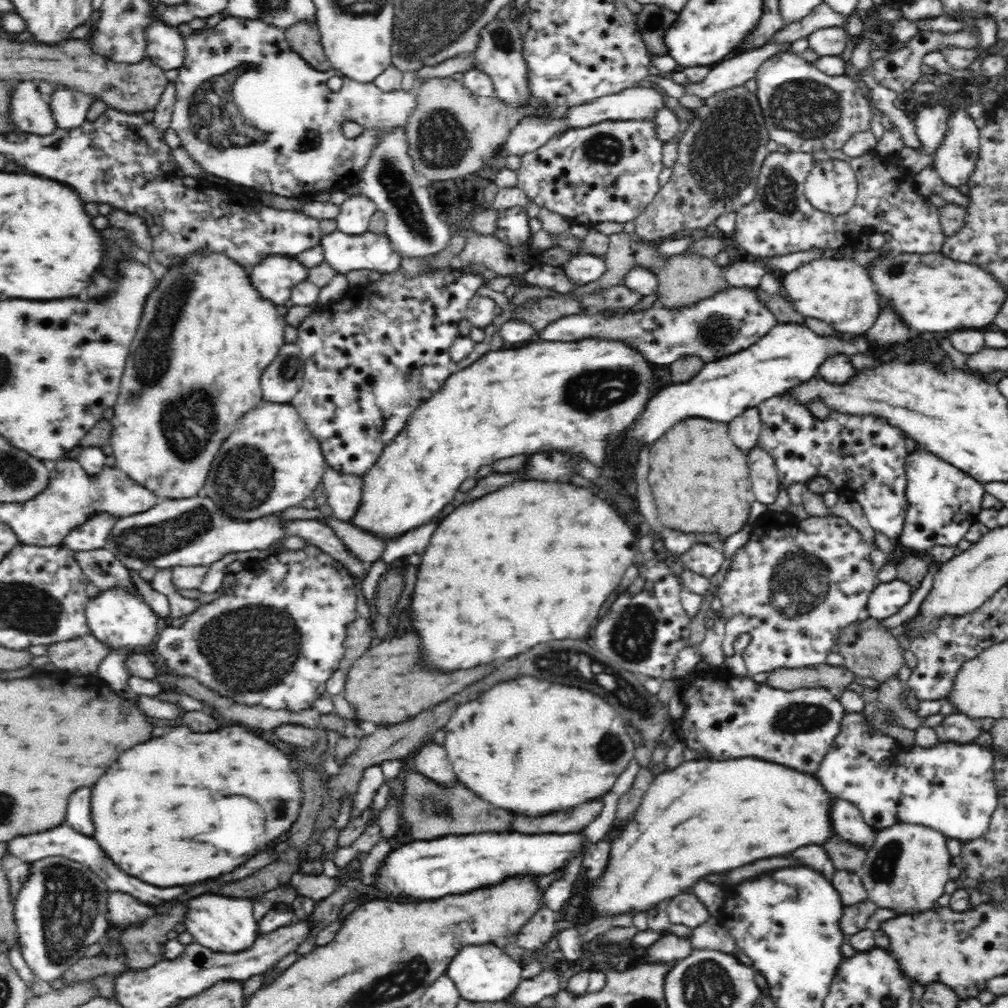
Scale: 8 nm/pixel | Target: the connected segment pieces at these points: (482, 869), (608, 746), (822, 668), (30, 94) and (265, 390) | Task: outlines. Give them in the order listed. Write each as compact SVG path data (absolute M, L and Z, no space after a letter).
M482 832L482 834L450 834L446 838L438 840L409 840L402 841L400 846L393 849L386 858L386 867L383 867L381 875L378 876L376 888L385 892L388 896L404 896L414 899L438 899L444 896L462 896L476 890L492 888L496 884L502 884L510 878L524 878L524 876L546 876L552 870L560 868L574 852L580 848L582 836L576 834L502 834L502 832Z
M530 676L496 684L478 700L462 704L452 713L444 731L443 747L459 783L498 808L522 812L526 816L566 812L578 804L606 796L618 776L634 760L636 751L622 715L608 702L588 690Z
M816 664L808 668L776 668L766 674L764 684L774 690L794 692L808 687L842 690L854 682L854 674L841 664Z
M35 81L13 83L7 108L6 122L14 127L11 132L48 136L58 128L48 99L38 91Z
M298 343L280 346L274 362L262 374L262 394L268 402L289 403L302 388L304 361Z

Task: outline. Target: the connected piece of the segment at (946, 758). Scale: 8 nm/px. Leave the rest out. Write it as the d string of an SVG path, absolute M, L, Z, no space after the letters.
M863 712L847 713L842 722L842 733L834 739L832 748L818 766L816 778L828 794L856 805L866 824L880 830L894 823L918 823L941 832L948 839L957 838L961 843L982 838L988 832L998 806L998 786L994 779L996 752L992 746L939 742L934 748L905 748L896 740L875 732L876 726L868 722Z

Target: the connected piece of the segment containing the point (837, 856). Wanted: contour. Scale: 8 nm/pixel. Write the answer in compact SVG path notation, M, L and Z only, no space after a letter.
M834 834L824 842L824 848L826 848L826 852L830 855L836 870L850 870L857 873L862 868L868 849L864 845L854 845L852 842L840 840Z

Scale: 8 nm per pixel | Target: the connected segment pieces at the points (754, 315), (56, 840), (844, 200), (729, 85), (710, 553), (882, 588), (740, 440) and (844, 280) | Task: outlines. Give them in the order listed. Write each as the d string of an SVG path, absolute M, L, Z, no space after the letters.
M731 287L684 310L666 310L654 305L641 312L618 311L611 315L596 312L572 314L540 332L540 338L562 342L584 338L618 340L640 352L651 364L668 365L682 355L698 355L704 362L728 356L754 344L766 331L776 326L776 323L778 322L774 315L762 306L753 289Z
M56 826L56 828L50 828L50 830L40 832L40 834L27 834L20 836L20 838L13 838L8 842L7 852L27 863L50 855L64 855L66 858L74 858L75 861L86 864L96 876L100 876L108 890L122 890L122 892L138 896L144 902L152 902L156 906L174 902L176 898L180 898L182 894L192 890L192 886L170 886L170 888L150 886L150 884L138 882L138 878L130 878L128 874L122 874L122 870L114 870L114 866L110 866L110 862L106 862L106 858L102 858L102 850L98 850L98 844L88 836L76 834L70 826Z
M818 160L810 171L804 194L814 207L836 216L854 206L857 183L854 169L848 162Z
M764 44L751 51L739 52L731 59L720 61L711 66L708 76L698 82L683 84L686 94L698 95L706 100L716 98L717 93L728 89L743 88L750 79L755 78L758 67L776 51L790 50L790 44Z
M695 544L688 552L678 555L677 559L688 569L705 577L711 577L720 570L724 562L724 554L709 544Z
M902 579L881 582L870 595L866 615L879 621L892 617L908 604L913 593L912 585Z
M758 407L747 408L742 414L735 416L727 423L728 432L734 438L736 446L742 446L742 450L747 452L759 446L757 440L762 428L762 421Z
M826 257L806 262L792 272L779 273L781 293L791 309L806 318L819 318L830 324L837 334L864 335L878 316L878 302L874 286L864 266L852 260L834 260Z

